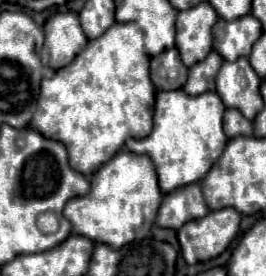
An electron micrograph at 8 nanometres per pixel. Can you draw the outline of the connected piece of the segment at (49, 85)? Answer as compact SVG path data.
M114 23L104 35L88 41L86 49L76 59L56 71L52 79L44 79L40 85L38 109L30 127L40 131L46 139L56 139L68 149L68 161L74 171L90 177L96 167L108 163L116 155L128 137L142 139L152 131L152 107L156 89L150 81L150 57L144 53L142 31L136 23Z

